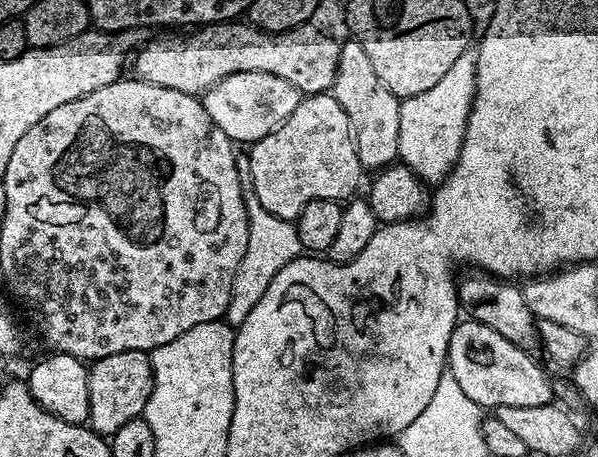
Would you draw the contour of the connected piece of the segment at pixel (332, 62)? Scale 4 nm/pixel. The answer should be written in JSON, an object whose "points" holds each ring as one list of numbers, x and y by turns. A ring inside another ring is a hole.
{"points":[[224,22,196,27,188,31,191,32,188,36,167,34,164,40,144,43,134,53,133,76,153,86,165,86,169,90,181,90,181,94,199,96,217,86,217,82,229,74,264,72,285,78,285,82,297,86,300,94,315,96,319,92,330,93,337,78,340,41,313,25,308,22,293,30,263,32,249,22]]}

